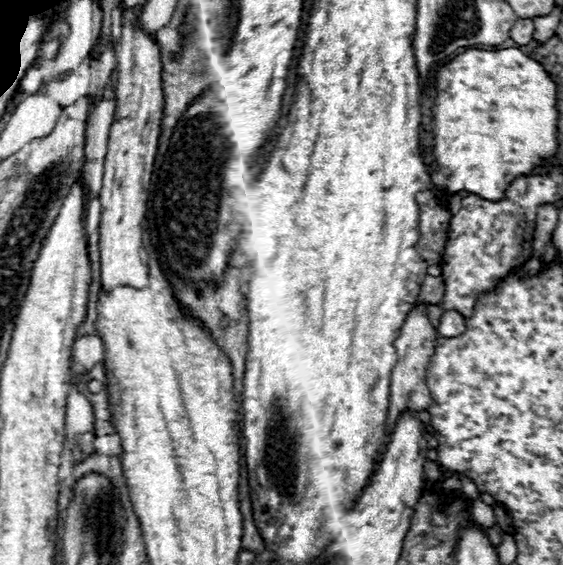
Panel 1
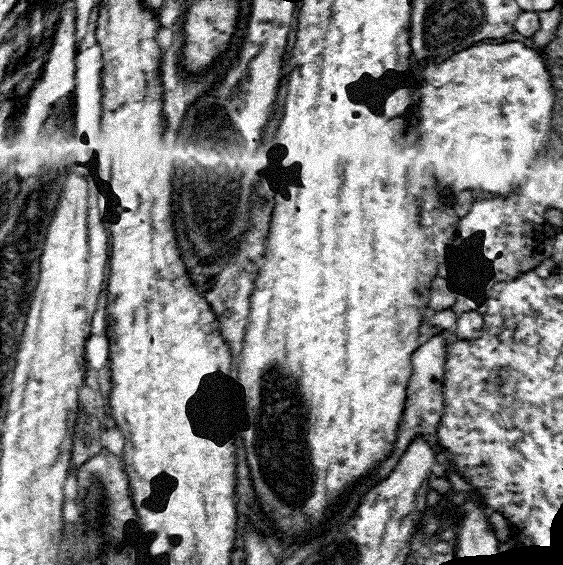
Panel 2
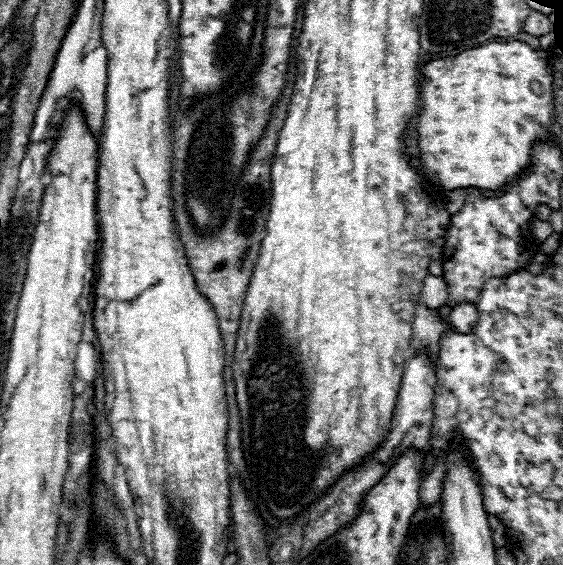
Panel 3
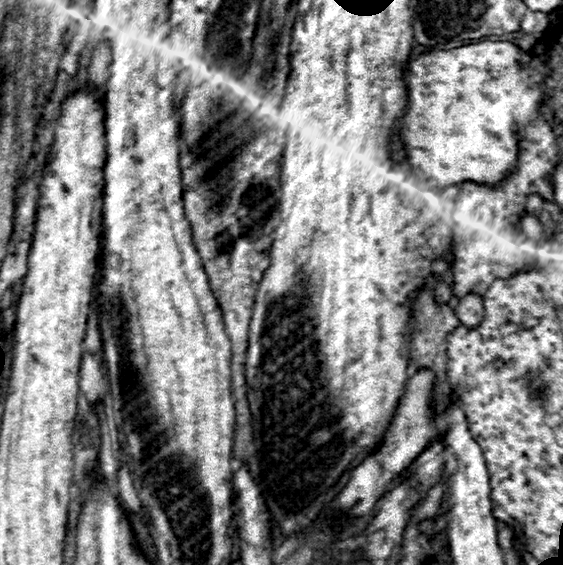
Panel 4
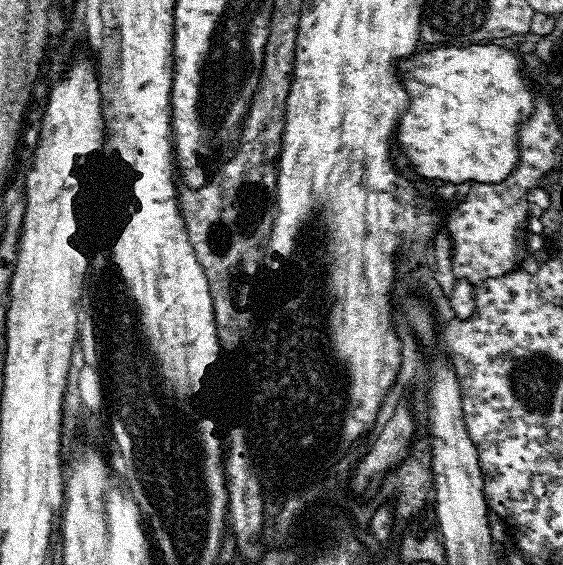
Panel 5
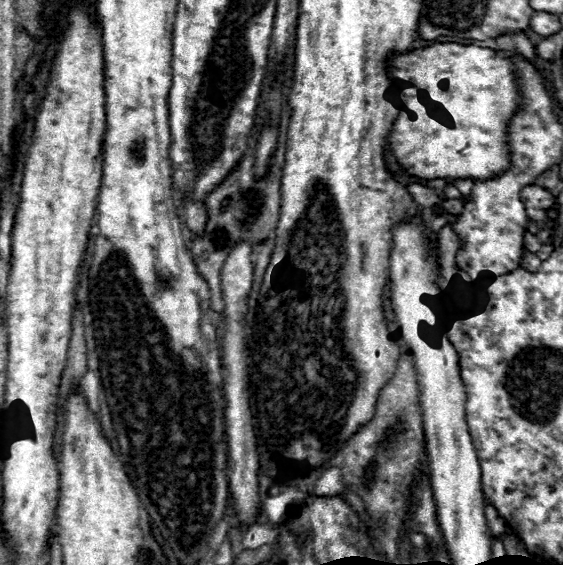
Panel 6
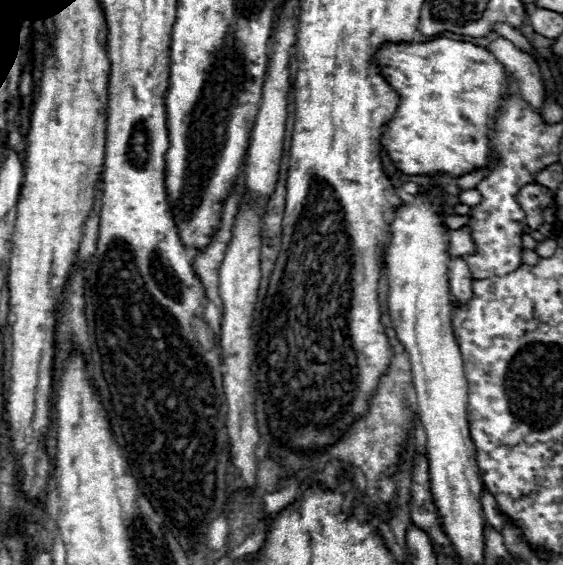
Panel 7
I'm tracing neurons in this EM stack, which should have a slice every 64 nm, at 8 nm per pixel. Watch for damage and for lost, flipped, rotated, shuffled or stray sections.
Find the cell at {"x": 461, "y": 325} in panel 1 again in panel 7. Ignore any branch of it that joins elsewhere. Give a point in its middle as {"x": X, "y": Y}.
{"x": 461, "y": 281}

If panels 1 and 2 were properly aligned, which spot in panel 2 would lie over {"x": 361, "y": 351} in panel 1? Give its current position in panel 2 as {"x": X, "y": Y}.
{"x": 377, "y": 365}

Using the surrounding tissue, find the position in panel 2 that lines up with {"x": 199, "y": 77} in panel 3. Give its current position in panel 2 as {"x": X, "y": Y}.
{"x": 192, "y": 76}

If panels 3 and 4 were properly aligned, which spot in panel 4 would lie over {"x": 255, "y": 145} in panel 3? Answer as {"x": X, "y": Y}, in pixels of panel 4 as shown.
{"x": 261, "y": 147}

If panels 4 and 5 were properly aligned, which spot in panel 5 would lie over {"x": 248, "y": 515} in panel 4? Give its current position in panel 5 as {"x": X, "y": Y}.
{"x": 242, "y": 513}

